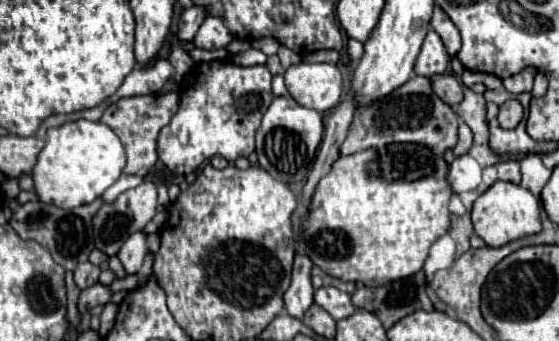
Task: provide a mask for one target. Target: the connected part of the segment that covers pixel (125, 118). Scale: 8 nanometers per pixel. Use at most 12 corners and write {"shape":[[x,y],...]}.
{"shape":[[176,93],[118,99],[100,121],[122,139],[124,173],[144,177]]}

